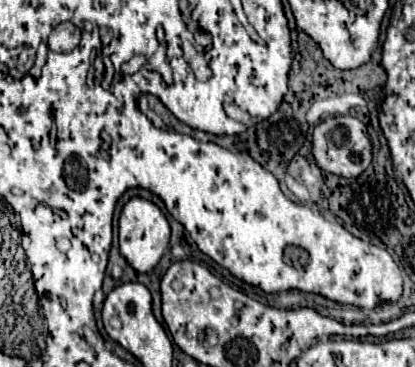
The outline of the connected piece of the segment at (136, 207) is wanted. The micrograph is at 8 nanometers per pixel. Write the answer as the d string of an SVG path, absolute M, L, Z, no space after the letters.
M134 197L124 205L118 225L120 225L120 253L126 257L126 261L140 273L154 269L170 241L170 225L166 215L152 201Z

